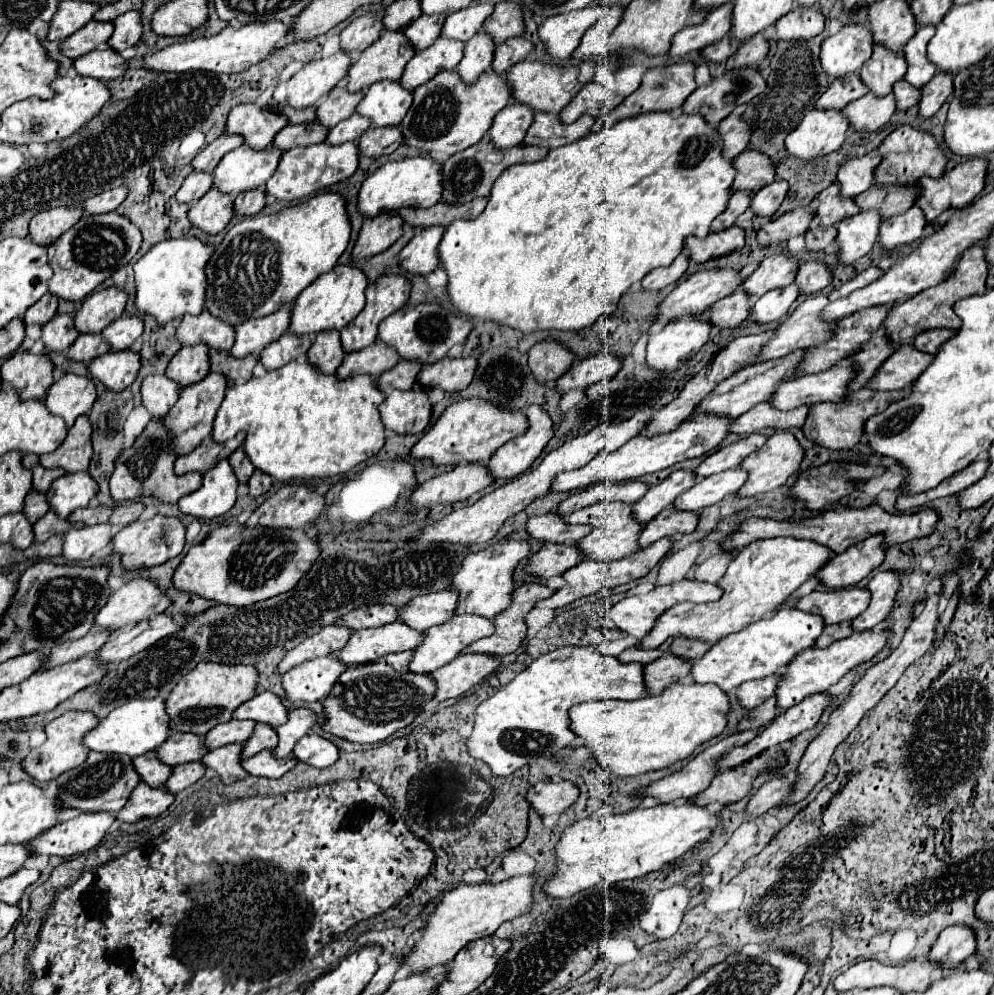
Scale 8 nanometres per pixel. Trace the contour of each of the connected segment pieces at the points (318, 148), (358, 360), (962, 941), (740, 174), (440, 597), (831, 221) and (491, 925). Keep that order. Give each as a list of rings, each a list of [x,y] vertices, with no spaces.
[[[318,143],[312,147],[296,147],[296,149],[286,151],[280,157],[276,173],[266,183],[266,195],[274,201],[298,201],[312,195],[314,191],[326,189],[334,183],[340,183],[352,177],[356,167],[358,167],[356,143],[348,143],[340,147],[330,147],[326,143]]]
[[[378,341],[372,343],[368,349],[350,353],[344,357],[342,365],[336,371],[338,379],[350,379],[356,375],[370,375],[380,377],[388,369],[392,369],[398,363],[396,349],[388,349],[386,345],[380,345]]]
[[[952,925],[940,933],[936,943],[932,945],[928,957],[938,961],[942,969],[956,969],[968,955],[976,949],[974,931],[964,925]]]
[[[746,149],[740,153],[734,161],[732,167],[736,169],[736,179],[732,183],[732,191],[746,191],[754,195],[762,187],[770,185],[776,175],[774,175],[774,165],[764,157],[764,153],[756,153],[752,149]]]
[[[454,589],[420,595],[400,609],[400,621],[418,631],[428,631],[430,627],[452,619],[456,615],[456,603],[458,591]]]
[[[830,185],[822,193],[816,195],[816,225],[820,227],[832,227],[838,225],[844,217],[856,215],[860,209],[856,209],[854,199],[842,199],[838,195],[838,185]]]
[[[516,875],[500,883],[482,883],[482,885],[458,885],[448,891],[438,903],[436,911],[430,915],[426,923],[424,937],[408,951],[406,965],[414,971],[424,971],[442,963],[448,963],[468,941],[476,941],[488,935],[494,935],[496,929],[504,921],[512,921],[514,917],[526,915],[532,911],[532,891],[534,891],[536,875]]]

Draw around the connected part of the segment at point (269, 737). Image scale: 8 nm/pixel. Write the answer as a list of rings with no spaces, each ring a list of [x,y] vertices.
[[[258,723],[252,737],[244,743],[244,753],[242,757],[248,759],[248,757],[254,757],[256,753],[260,753],[262,749],[274,749],[274,745],[278,743],[278,733],[272,725],[262,725]]]

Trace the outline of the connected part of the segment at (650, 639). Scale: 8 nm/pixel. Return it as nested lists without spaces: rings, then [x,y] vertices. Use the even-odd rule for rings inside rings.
[[[772,537],[760,539],[746,545],[728,565],[728,571],[718,581],[724,589],[724,597],[716,603],[684,603],[674,605],[660,617],[656,627],[648,637],[640,641],[642,647],[658,647],[668,637],[684,635],[690,639],[702,639],[708,643],[716,643],[718,639],[736,633],[748,627],[754,621],[760,621],[768,615],[774,615],[784,601],[814,573],[818,573],[828,561],[832,559],[832,549],[818,545],[816,541],[808,539],[794,539],[794,537]]]

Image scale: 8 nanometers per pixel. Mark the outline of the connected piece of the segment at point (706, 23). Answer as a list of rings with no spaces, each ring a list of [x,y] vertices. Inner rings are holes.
[[[734,3],[716,7],[706,15],[706,19],[700,25],[692,25],[692,27],[686,27],[680,33],[676,33],[668,55],[670,57],[684,57],[692,51],[702,51],[704,47],[718,43],[728,33],[732,5]]]

